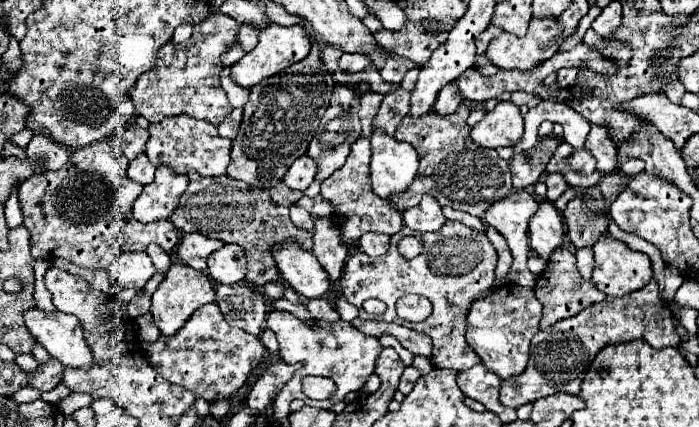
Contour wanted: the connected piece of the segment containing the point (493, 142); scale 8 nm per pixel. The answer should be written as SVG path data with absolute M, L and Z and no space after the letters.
M501 101L497 107L471 129L473 143L481 147L497 149L497 147L511 147L523 135L523 117L519 107L513 101Z

